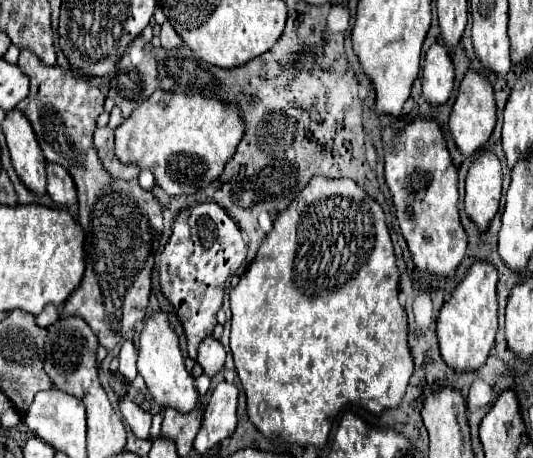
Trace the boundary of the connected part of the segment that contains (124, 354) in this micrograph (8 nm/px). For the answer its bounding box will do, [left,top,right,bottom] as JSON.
[120,341,138,381]

